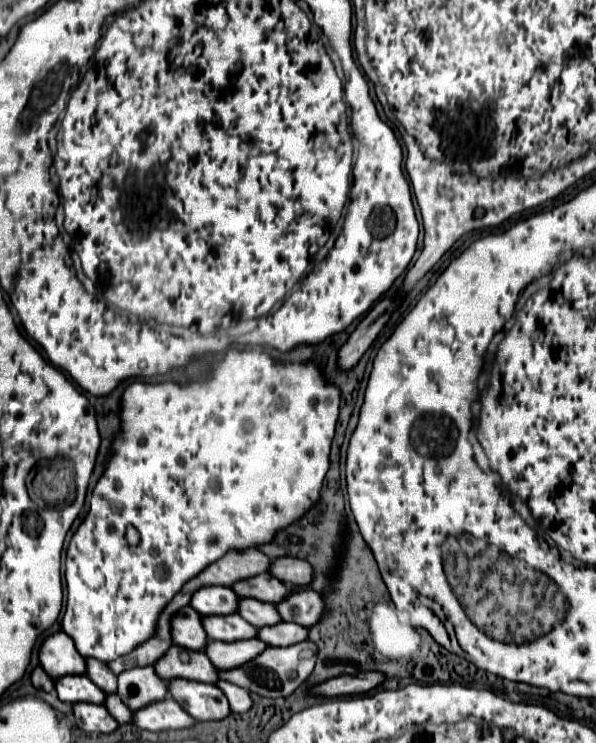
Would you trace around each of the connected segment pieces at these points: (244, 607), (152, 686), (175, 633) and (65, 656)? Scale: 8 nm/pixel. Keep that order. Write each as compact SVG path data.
M239 599L239 615L251 623L253 627L265 627L265 625L275 625L281 621L277 609L273 603L265 601L255 601L255 599Z
M133 667L131 671L119 673L117 679L117 693L123 703L133 711L167 697L167 683L157 677L153 667Z
M183 607L183 611L177 611L171 617L171 637L173 643L179 647L201 651L207 643L201 615L193 607Z
M63 631L49 635L41 643L39 663L47 675L51 675L51 679L85 673L85 659L79 655L79 651L75 651L73 639Z

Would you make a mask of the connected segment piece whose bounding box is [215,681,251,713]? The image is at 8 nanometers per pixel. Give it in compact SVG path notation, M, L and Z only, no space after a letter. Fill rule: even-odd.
M217 681L215 685L225 693L225 697L229 701L229 707L231 707L233 713L245 713L245 711L249 711L251 697L249 697L247 691L243 691L243 687L231 685L227 681Z

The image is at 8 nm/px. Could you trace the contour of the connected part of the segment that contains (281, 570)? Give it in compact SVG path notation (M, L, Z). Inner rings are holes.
M297 557L271 559L269 573L273 577L279 577L283 583L291 583L291 585L307 585L313 575L311 565L303 559L297 559Z

